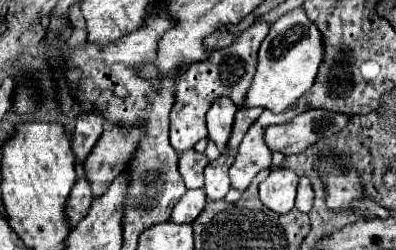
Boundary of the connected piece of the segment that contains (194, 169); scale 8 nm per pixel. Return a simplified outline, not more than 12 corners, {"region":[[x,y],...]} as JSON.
{"region":[[195,150],[181,154],[179,172],[187,188],[203,188],[209,158]]}

